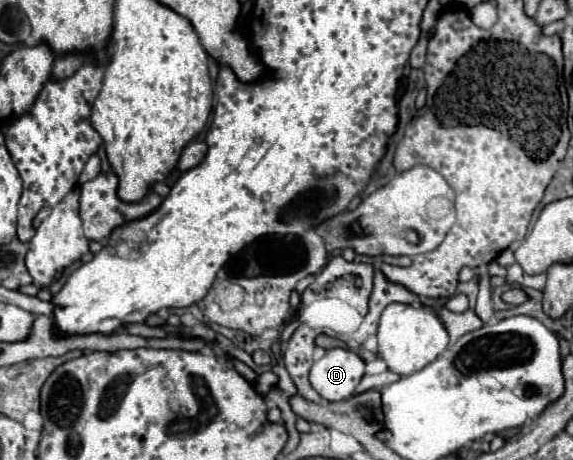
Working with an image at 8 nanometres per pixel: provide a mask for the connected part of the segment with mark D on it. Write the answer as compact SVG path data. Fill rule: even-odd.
M345 348L327 350L311 368L311 386L329 402L353 396L359 380L365 374L365 362L359 354Z

